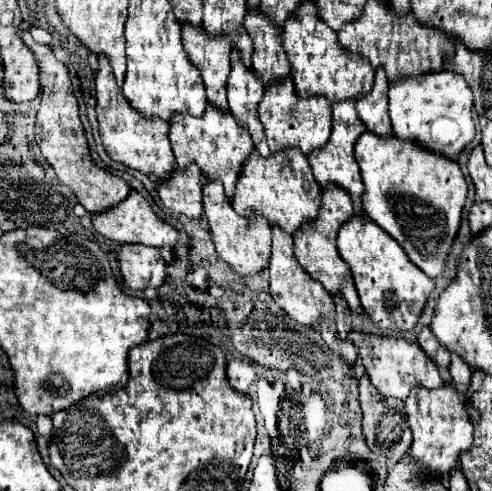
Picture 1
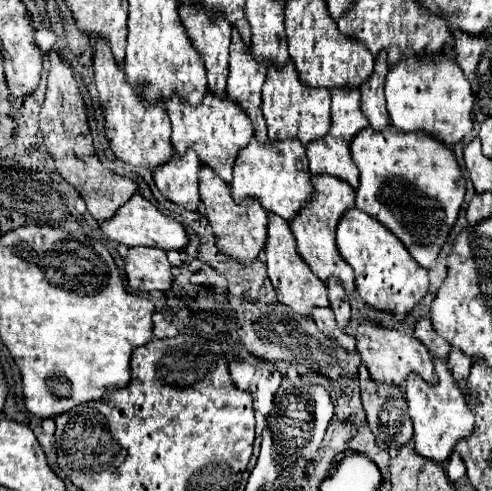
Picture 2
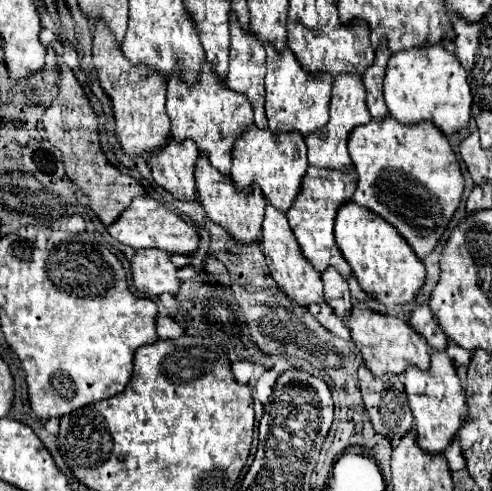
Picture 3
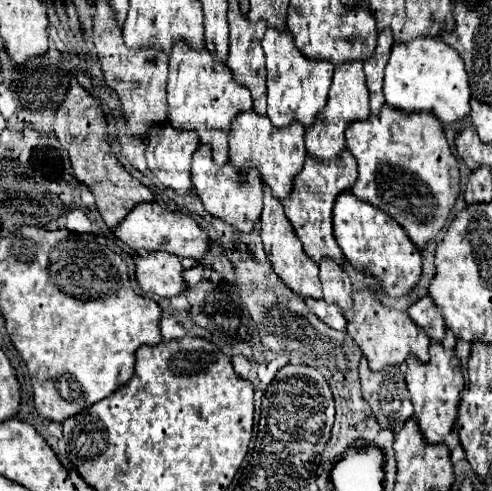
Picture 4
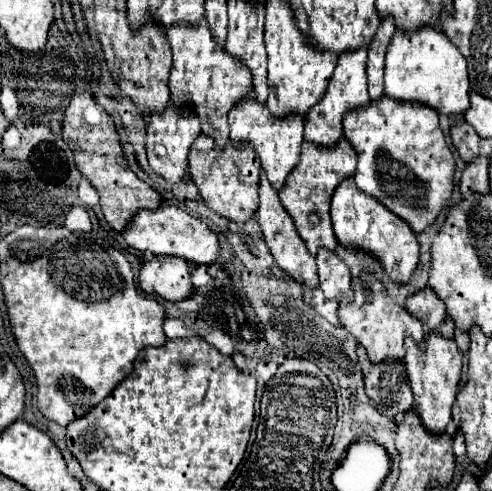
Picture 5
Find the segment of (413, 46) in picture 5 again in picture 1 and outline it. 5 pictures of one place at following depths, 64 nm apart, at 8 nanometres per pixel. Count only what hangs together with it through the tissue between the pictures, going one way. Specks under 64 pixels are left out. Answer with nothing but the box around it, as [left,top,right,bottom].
[388,70,476,160]

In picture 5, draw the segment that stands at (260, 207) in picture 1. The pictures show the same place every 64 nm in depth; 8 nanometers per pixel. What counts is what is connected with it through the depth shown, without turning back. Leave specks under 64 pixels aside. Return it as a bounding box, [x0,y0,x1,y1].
[228,88,304,190]

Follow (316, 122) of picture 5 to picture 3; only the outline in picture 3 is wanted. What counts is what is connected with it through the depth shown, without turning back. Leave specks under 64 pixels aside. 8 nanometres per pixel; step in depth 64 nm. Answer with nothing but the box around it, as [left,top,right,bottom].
[306,74,372,170]

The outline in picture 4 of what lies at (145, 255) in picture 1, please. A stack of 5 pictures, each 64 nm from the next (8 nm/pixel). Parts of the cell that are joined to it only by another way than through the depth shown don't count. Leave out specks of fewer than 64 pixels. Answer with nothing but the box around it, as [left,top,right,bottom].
[136,252,186,298]

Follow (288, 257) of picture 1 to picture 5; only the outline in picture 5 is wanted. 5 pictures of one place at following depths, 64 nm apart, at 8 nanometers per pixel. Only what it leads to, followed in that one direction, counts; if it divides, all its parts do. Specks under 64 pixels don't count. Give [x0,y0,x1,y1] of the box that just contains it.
[256,172,318,288]

